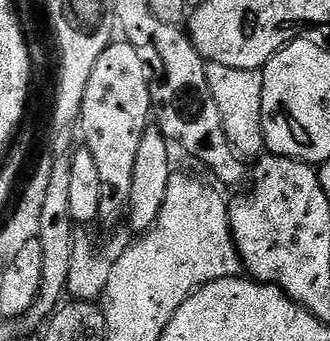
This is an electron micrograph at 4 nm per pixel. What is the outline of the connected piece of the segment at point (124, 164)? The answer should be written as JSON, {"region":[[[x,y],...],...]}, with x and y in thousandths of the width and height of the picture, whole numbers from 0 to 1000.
{"region":[[[379,120],[336,123],[333,138],[303,155],[303,179],[291,179],[279,226],[267,226],[267,261],[255,261],[248,299],[242,396],[261,405],[252,408],[255,425],[291,472],[324,587],[358,581],[382,589],[400,566],[400,493],[412,487],[424,402],[436,402],[461,349],[458,229],[436,164]]]}

